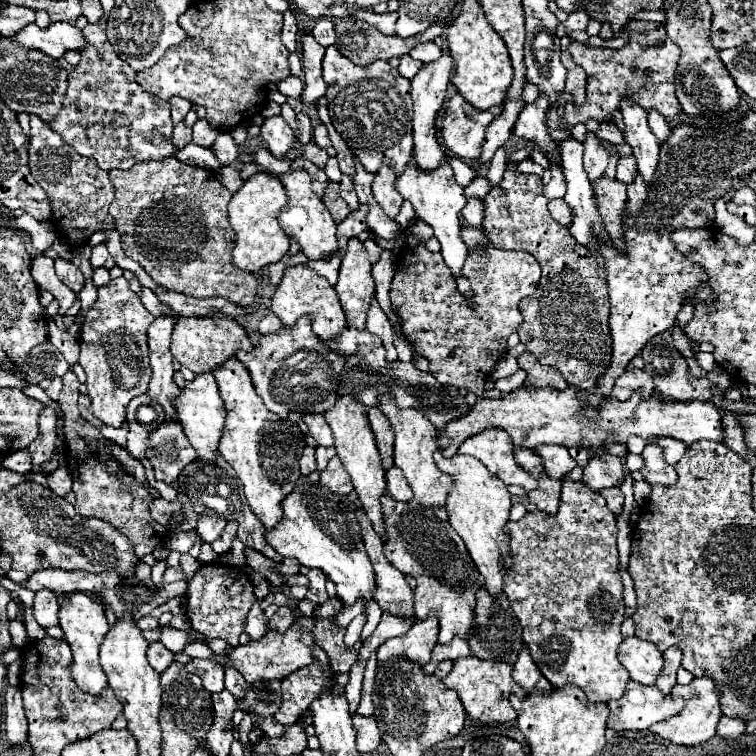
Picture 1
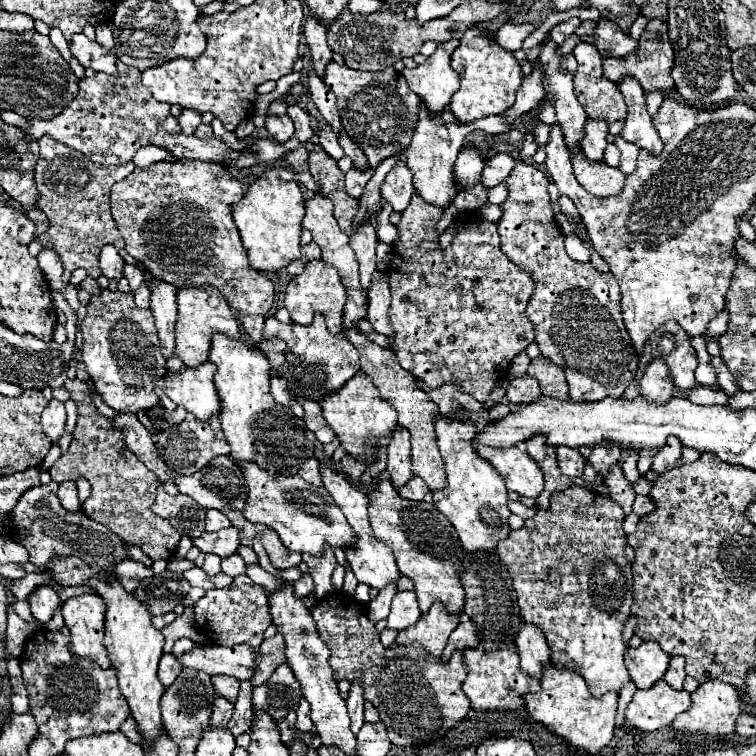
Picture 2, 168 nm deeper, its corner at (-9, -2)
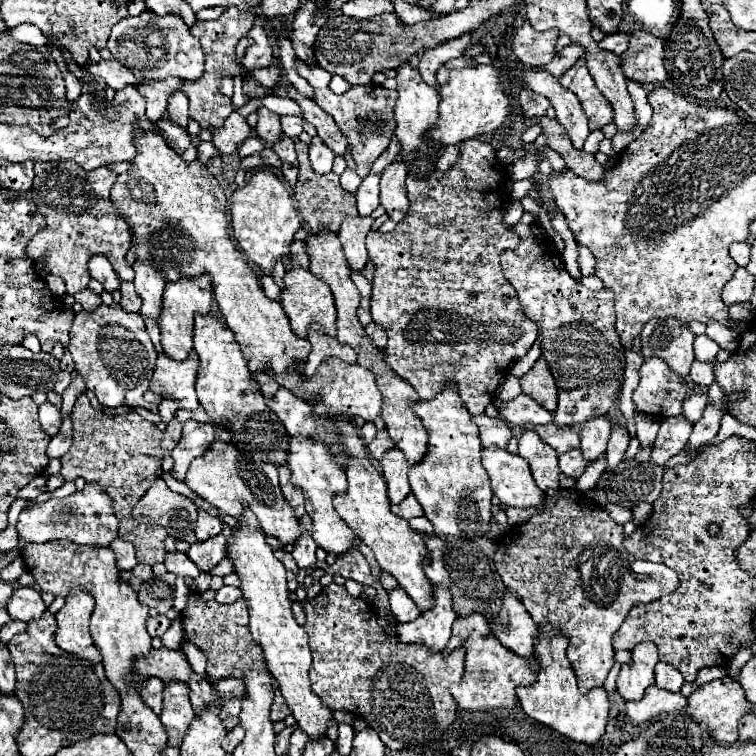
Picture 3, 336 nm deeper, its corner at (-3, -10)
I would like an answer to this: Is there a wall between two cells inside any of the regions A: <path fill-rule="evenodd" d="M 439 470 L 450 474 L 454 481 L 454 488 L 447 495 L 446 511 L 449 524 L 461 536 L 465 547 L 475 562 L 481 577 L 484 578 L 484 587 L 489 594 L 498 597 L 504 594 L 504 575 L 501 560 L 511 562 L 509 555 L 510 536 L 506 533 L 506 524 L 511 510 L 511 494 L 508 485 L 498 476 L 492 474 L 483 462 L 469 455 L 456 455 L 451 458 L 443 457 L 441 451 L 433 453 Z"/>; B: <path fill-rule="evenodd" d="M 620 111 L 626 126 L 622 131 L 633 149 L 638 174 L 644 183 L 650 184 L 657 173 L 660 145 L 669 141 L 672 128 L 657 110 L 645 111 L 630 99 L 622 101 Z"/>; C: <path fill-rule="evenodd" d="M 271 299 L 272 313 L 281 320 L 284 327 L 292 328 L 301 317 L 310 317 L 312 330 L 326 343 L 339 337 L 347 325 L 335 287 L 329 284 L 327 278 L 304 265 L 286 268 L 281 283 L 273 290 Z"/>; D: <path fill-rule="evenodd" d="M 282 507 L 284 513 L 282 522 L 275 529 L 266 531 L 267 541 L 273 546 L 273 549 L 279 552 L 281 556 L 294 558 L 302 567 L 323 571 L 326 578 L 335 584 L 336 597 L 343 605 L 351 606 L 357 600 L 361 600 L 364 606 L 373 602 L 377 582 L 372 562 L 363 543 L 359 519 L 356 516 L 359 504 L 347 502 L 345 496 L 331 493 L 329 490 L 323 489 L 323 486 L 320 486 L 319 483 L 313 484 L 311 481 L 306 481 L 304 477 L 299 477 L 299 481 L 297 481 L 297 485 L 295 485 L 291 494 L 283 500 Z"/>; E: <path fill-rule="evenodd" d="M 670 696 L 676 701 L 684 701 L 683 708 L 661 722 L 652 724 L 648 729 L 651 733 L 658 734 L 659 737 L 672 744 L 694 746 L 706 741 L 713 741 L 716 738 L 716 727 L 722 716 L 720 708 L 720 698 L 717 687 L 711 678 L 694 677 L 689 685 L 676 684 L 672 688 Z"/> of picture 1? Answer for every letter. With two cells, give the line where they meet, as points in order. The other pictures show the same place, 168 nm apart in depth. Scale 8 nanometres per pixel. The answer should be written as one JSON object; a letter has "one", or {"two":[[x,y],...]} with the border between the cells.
{"A":"one","B":{"two":[[648,111],[647,125],[660,144]]},"C":"one","D":"one","E":"one"}

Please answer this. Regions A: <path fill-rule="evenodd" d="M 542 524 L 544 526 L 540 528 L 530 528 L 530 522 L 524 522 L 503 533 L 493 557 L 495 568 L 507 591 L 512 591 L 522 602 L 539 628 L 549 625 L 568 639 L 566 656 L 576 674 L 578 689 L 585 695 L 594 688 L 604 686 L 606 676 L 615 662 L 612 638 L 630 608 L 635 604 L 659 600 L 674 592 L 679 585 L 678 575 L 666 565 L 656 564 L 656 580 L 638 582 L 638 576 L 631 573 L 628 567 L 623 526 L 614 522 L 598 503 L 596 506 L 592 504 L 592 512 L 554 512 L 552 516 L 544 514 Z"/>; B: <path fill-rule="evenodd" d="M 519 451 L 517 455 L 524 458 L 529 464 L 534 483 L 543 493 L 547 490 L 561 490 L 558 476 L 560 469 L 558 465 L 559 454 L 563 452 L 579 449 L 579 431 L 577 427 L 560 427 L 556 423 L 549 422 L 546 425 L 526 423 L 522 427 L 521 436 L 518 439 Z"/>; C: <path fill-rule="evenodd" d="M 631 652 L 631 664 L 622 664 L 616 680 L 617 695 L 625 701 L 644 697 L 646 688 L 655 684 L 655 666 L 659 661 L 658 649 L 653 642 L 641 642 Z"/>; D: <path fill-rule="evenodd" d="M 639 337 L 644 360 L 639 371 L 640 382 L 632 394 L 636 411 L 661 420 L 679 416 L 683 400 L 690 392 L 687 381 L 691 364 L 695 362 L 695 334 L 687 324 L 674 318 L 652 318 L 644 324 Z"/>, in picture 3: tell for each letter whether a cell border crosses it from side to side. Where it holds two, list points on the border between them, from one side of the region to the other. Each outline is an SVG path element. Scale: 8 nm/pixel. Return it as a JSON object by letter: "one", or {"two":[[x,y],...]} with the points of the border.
{"A":"one","B":{"two":[[522,430],[525,428],[532,429],[558,454]]},"C":"one","D":{"two":[[644,359],[652,356],[659,357],[675,373],[687,379]]}}

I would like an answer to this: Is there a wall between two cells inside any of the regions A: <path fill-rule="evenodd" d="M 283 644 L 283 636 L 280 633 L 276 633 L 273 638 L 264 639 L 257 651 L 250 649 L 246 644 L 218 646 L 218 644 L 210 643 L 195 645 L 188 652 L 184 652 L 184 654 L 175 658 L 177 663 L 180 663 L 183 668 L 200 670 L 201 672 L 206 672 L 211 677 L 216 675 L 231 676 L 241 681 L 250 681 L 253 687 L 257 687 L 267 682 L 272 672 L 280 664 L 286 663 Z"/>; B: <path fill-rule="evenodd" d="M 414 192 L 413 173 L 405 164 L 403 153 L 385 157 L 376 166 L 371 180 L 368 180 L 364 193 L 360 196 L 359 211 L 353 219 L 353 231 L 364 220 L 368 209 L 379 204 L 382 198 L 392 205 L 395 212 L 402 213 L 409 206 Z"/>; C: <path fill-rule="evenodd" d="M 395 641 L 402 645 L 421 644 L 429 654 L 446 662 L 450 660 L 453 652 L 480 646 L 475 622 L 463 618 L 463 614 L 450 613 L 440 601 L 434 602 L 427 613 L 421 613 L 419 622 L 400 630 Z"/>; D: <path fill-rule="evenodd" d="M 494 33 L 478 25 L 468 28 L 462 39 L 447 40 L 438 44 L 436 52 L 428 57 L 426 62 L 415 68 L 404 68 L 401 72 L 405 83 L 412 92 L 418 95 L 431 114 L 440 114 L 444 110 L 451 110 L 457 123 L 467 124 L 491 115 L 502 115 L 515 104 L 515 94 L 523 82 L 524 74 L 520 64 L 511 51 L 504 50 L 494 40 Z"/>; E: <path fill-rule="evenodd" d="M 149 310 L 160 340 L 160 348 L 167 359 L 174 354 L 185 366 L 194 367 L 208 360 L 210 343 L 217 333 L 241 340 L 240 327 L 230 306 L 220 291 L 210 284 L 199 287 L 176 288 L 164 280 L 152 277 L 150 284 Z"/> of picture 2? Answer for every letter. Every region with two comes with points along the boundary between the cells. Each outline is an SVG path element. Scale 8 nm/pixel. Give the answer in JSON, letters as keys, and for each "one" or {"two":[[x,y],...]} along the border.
{"A":{"two":[[257,651],[254,666],[249,680]]},"B":{"two":[[403,158],[385,174],[379,189],[382,197]]},"C":{"two":[[462,617],[460,623],[449,634],[441,657]]},"D":{"two":[[460,39],[450,57],[451,68],[458,77],[458,88],[448,101],[449,108]]},"E":{"two":[[177,288],[175,294],[176,319],[174,325],[175,353]]}}

